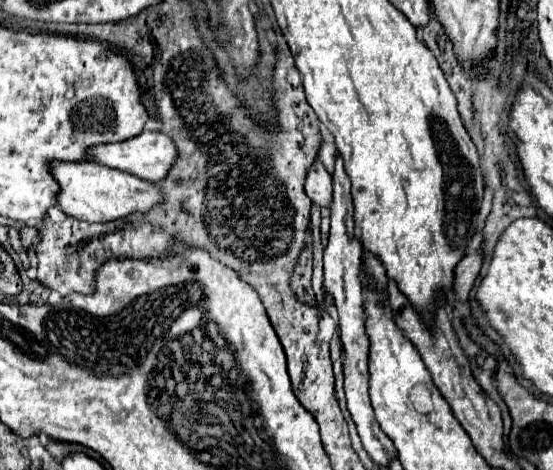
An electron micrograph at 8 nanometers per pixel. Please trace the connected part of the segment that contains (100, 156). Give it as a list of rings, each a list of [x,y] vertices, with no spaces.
[[[142,131],[140,135],[136,135],[132,139],[126,139],[126,141],[120,141],[120,143],[90,147],[88,149],[88,159],[92,163],[114,167],[118,171],[136,175],[138,179],[156,183],[156,181],[160,181],[160,179],[166,177],[170,165],[174,163],[174,159],[176,159],[176,147],[174,147],[174,143],[172,143],[170,137],[166,137],[166,135],[158,133],[158,131]]]

